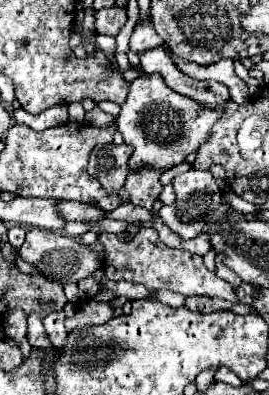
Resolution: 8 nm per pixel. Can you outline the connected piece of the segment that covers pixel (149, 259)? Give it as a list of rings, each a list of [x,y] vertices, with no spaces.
[[[142,227],[130,243],[118,241],[118,237],[110,231],[98,231],[100,243],[104,247],[104,277],[110,281],[130,281],[130,283],[142,283],[148,289],[170,289],[176,293],[182,293],[186,297],[190,295],[208,295],[208,297],[220,297],[228,301],[238,301],[234,297],[234,289],[230,283],[220,279],[216,273],[208,271],[202,263],[200,255],[192,255],[188,251],[170,249],[166,247],[158,233],[152,227]]]

